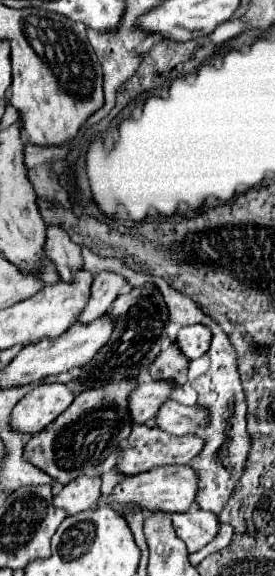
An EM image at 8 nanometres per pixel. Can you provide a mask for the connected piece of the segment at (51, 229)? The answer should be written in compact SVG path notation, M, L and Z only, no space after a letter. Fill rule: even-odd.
M47 225L47 239L45 239L45 253L57 265L59 277L63 281L71 281L75 271L83 267L81 247L69 239L63 227Z

